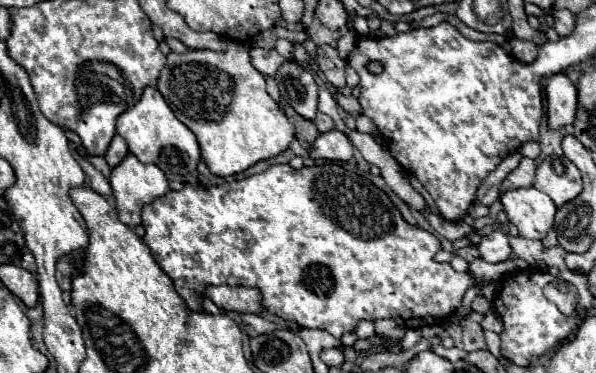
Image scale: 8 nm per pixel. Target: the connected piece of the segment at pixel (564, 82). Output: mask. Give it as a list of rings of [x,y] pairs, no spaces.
[[[555,74],[547,80],[547,126],[559,130],[575,122],[577,112],[577,88],[565,74]]]

